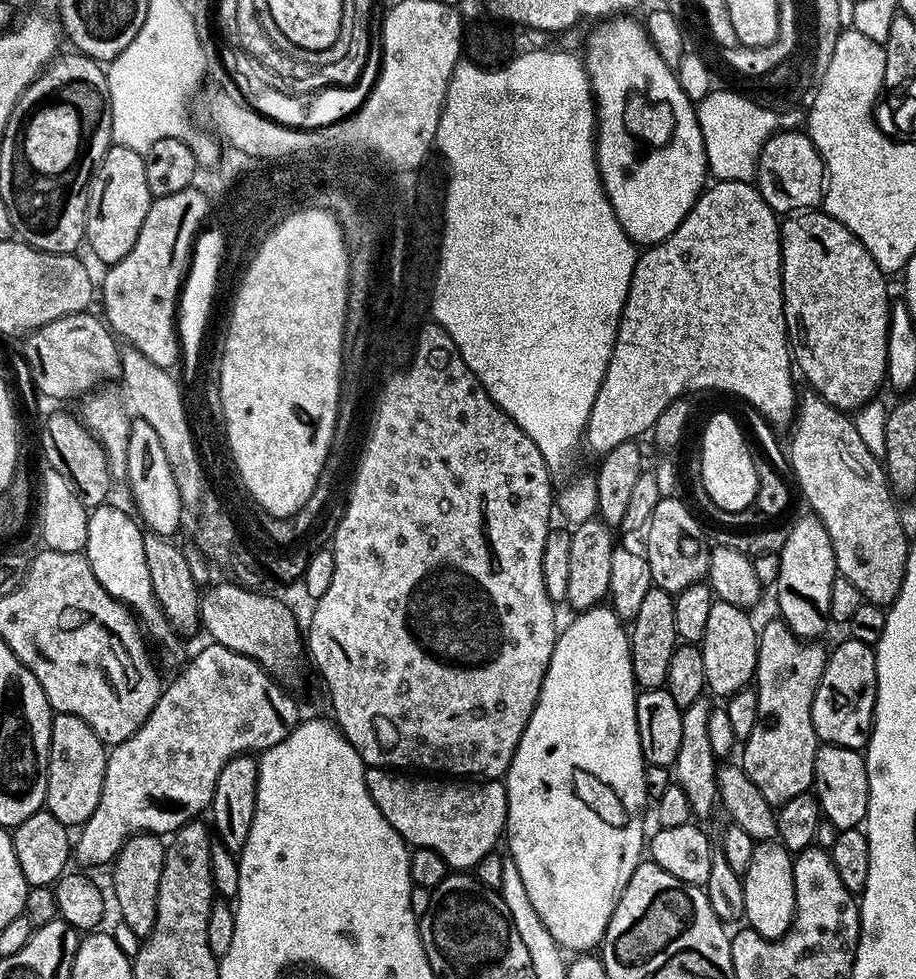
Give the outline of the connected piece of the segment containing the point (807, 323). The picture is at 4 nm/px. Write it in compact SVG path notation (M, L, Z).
M809 210L789 215L780 226L780 253L782 254L783 314L786 318L789 343L793 351L795 367L800 370L809 383L808 386L819 397L845 412L854 412L869 403L876 390L885 383L887 368L887 334L891 320L891 303L888 298L886 273L875 264L874 258L867 252L866 246L842 226L834 217L823 210Z

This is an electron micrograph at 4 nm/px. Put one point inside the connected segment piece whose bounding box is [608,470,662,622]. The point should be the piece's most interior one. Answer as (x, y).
(630, 578)

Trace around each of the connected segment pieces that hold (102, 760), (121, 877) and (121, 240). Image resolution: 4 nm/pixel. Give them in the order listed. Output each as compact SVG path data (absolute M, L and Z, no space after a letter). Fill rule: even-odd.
M57 712L50 726L50 750L48 751L48 773L46 774L46 810L58 818L58 822L69 826L83 826L94 814L98 798L102 798L102 778L106 774L108 752L106 746L74 714Z
M137 834L128 837L111 865L112 896L116 899L119 919L134 934L145 937L154 930L154 918L158 914L158 882L162 882L165 841L156 834Z
M113 143L108 153L100 159L92 183L88 186L88 222L86 225L86 244L104 263L104 266L117 264L138 242L138 230L146 222L154 197L146 184L145 157L126 146Z

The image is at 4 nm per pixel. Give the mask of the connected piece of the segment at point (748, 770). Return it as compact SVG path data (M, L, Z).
M774 618L758 632L756 645L756 674L754 687L758 698L758 722L748 740L743 741L744 760L742 767L750 780L758 786L766 802L773 806L784 805L796 795L809 791L814 778L814 758L818 741L812 721L812 699L816 693L816 683L828 660L828 652L822 643L811 639L800 639L787 627L783 620Z

